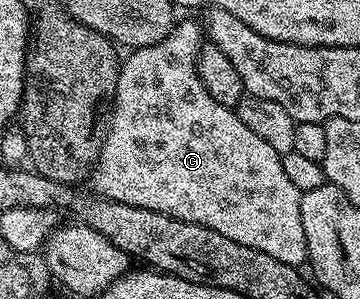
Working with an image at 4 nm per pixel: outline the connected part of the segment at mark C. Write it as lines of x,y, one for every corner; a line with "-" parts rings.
189,18
186,22
178,21
173,31
159,44
150,46
138,46
132,51
133,54
121,63
121,71
117,77
117,91
111,103
111,113
107,118
107,129
105,132
105,143
101,145
101,151
97,157
97,164
91,171
92,189
100,197
110,198
119,204
131,204
135,208
147,208
151,212
163,212
172,218
187,220
191,224
203,224
207,228
215,228
222,236
228,236
235,240
235,244
243,244
247,248
255,248
255,252
267,252
267,256
275,256
275,260
283,260
283,264
296,266
298,268
306,265
309,253
307,252
307,235
303,232
303,216
301,215
301,190
291,184
291,180
283,173
281,155
267,144
243,120
239,120
236,109
219,104
207,92
203,80
197,71
197,57
203,45
203,26
200,21

